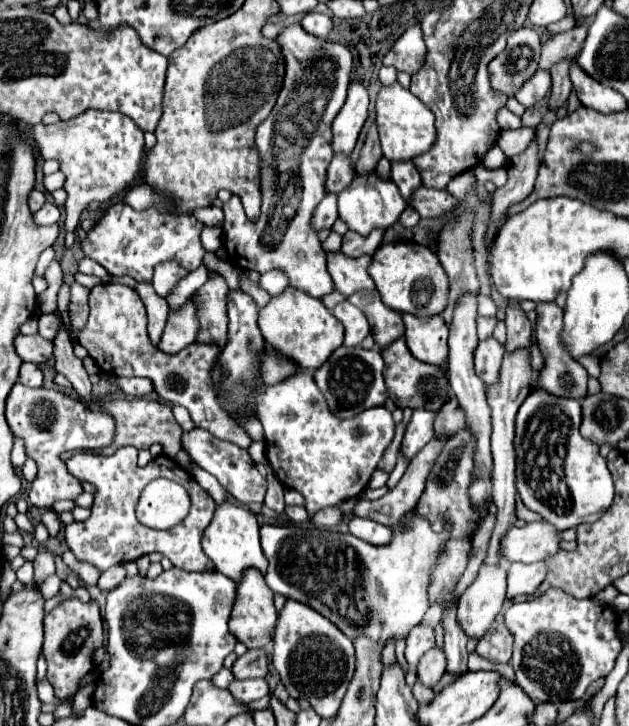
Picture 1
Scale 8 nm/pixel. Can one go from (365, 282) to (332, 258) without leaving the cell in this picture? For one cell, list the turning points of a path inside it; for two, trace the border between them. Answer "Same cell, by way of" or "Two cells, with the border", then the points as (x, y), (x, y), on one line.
Same cell, by way of (349, 271)

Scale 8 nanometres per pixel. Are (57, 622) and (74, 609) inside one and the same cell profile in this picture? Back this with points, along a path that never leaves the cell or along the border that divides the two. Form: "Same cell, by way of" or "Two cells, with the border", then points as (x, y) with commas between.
Same cell, by way of (68, 618)

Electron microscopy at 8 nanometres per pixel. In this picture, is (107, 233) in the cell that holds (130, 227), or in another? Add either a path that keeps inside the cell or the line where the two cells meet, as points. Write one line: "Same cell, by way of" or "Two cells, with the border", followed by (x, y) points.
Same cell, by way of (117, 232)

